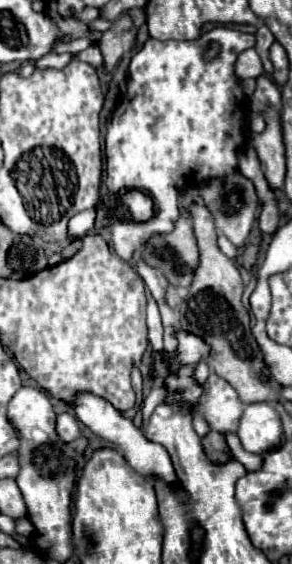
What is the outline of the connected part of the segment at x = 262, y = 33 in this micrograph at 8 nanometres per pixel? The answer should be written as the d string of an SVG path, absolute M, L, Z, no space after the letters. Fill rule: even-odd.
M261 24L261 26L257 28L257 34L255 34L255 36L257 36L255 50L257 50L257 54L259 54L261 62L263 62L263 68L265 68L265 72L267 72L267 74L271 74L273 66L271 66L271 60L269 60L269 48L271 48L271 44L275 42L275 38L273 38L271 30L269 30L265 24Z

